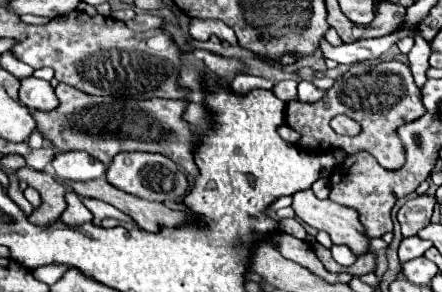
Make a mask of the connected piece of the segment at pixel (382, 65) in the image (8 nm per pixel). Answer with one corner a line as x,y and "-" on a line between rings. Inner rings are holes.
398,60
378,62
374,66
354,64
354,66
350,66
350,70
340,80
334,82
334,86
326,92
326,96
322,100
312,102
312,104
302,104
302,102
288,102
286,104
286,124
302,134
302,138
300,138
297,145
302,146
303,150
320,153
342,148
346,154
356,154
360,150
366,150
386,170
398,170
404,164
404,146
400,144
400,138
396,136
396,128
400,128
400,124
408,124
412,120
418,120
420,116
424,116
424,104
422,104
420,88
414,84
410,68
404,62
398,62
-
336,114
346,114
352,120
356,120
362,126
362,132
358,136
340,136
340,134
336,134
330,127
330,121

